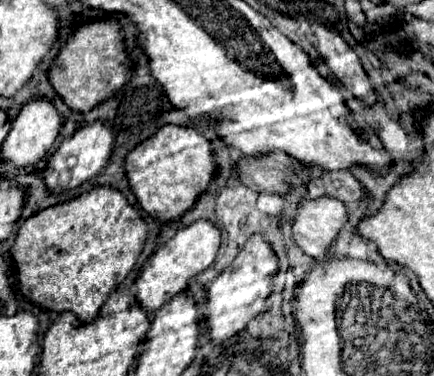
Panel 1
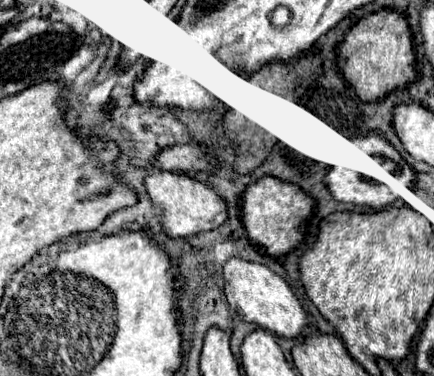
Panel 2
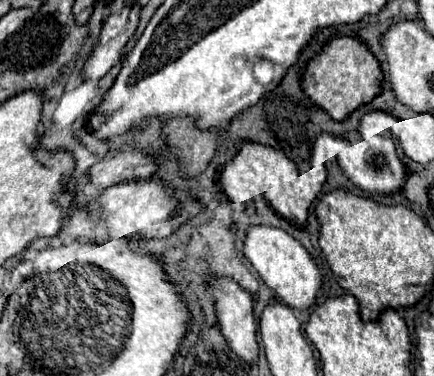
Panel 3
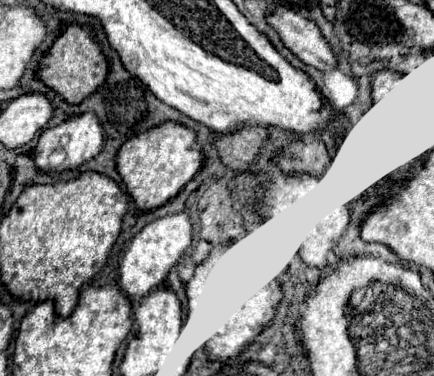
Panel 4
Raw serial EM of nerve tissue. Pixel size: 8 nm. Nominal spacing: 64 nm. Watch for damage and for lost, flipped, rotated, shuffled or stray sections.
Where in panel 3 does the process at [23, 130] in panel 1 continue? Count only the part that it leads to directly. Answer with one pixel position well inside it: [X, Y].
[421, 136]

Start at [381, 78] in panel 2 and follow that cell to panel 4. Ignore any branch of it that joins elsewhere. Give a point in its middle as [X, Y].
[75, 65]

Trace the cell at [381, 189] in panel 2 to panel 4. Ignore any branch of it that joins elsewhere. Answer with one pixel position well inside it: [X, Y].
[78, 140]

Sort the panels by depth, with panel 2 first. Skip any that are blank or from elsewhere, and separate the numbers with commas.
2, 3, 4, 1

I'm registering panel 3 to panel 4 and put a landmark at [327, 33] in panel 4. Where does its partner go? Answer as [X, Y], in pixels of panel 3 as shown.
[75, 48]

